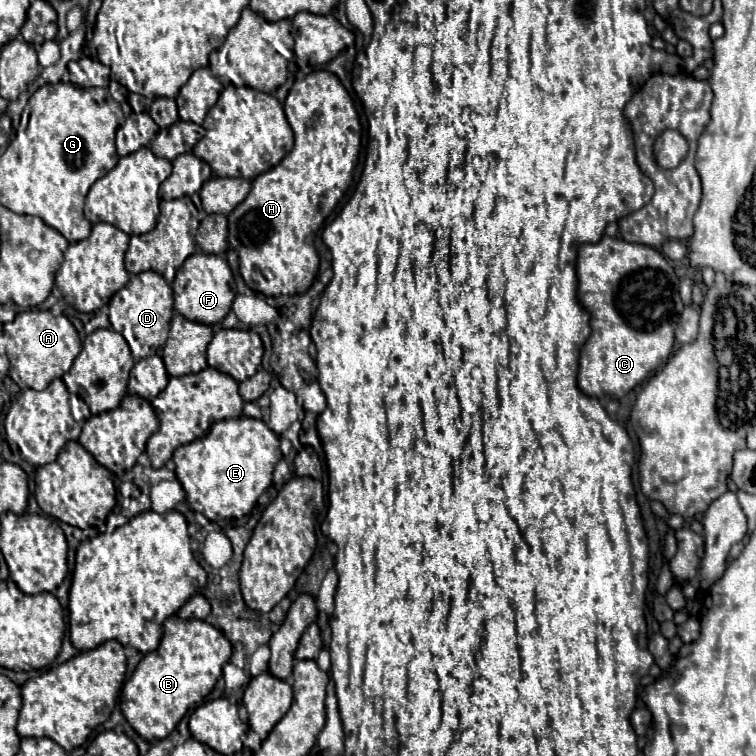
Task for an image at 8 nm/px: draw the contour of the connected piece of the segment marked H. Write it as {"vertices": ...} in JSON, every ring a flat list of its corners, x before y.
{"vertices":[[318,70,296,82,288,92,284,112,294,130,294,148,290,150,290,154,284,156,278,166,254,178,252,190,246,200,242,200,228,214,228,240,240,256,240,274,248,288,252,288,254,292,262,292,264,296,304,294,312,286,320,258,308,238,323,227,326,216,334,210,338,200,348,190,354,162,357,162,360,150,361,124,358,114,350,94,346,92,336,74]]}

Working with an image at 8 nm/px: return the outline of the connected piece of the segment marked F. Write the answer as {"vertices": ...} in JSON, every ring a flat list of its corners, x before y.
{"vertices":[[204,252,188,256,188,260,178,268,172,290,174,290,174,308,184,318,202,324,220,324,230,312,232,300,236,298,234,278,228,262,216,254,204,254]]}

